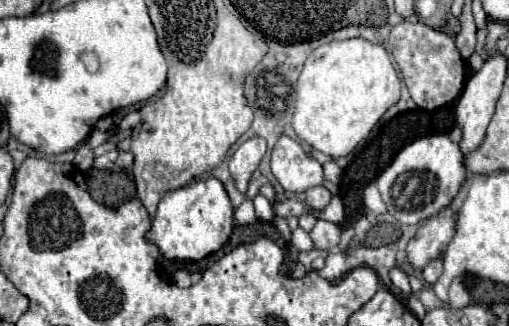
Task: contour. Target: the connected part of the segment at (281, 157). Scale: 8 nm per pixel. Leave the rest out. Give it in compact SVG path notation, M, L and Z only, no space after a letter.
M280 137L272 149L272 173L284 191L302 193L314 185L322 185L322 165L310 157L302 145L290 137Z

